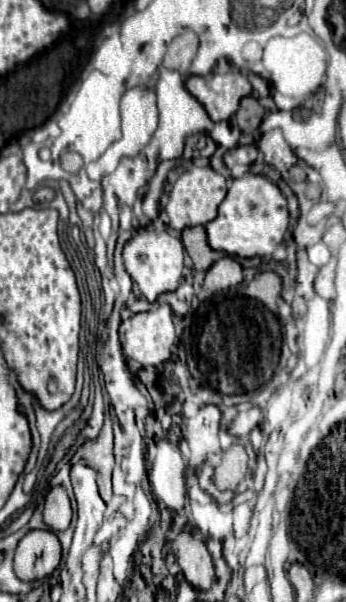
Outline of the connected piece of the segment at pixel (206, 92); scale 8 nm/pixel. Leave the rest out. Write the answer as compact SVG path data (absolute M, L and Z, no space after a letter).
M213 73L209 77L189 75L185 87L213 121L229 119L237 111L239 99L251 95L251 85L243 73Z

